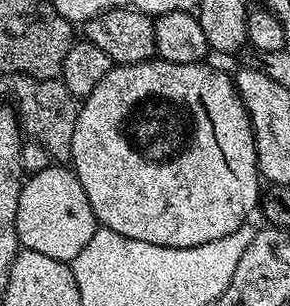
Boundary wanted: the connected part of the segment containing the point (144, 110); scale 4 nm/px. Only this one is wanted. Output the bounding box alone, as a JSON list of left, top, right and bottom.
[71,57,263,249]

